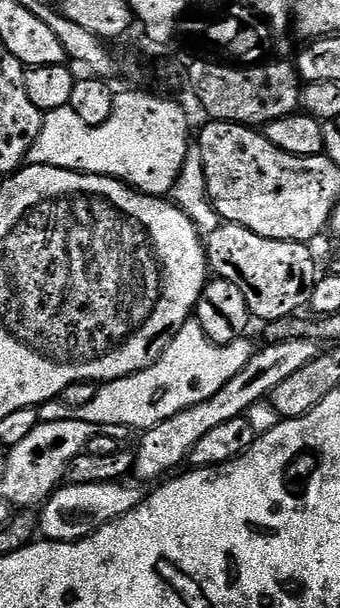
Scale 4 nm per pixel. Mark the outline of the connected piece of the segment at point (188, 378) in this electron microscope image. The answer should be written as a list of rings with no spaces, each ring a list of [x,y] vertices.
[[[195,318],[186,322],[182,330],[166,346],[162,358],[141,372],[135,372],[121,380],[110,380],[97,387],[94,399],[86,406],[71,408],[59,399],[39,405],[40,422],[90,422],[98,426],[118,426],[122,430],[140,428],[147,430],[166,418],[174,418],[182,410],[206,402],[234,378],[250,362],[254,347],[248,338],[241,338],[233,344],[212,344]]]

